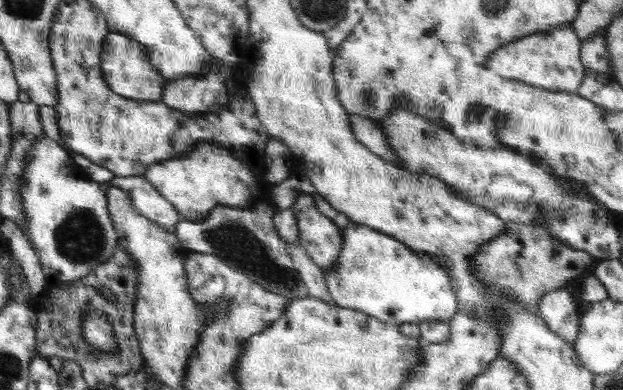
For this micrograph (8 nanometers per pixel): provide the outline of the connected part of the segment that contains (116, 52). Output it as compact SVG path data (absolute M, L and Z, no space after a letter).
M109 32L104 39L102 58L102 68L107 83L118 95L141 102L160 100L168 79L151 64L146 46L124 34Z

